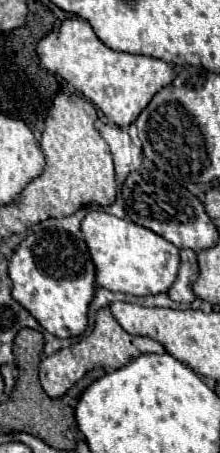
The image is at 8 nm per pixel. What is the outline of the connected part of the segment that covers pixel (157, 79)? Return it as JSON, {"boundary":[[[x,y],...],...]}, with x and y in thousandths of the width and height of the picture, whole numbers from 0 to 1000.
{"boundary":[[[323,35],[305,40],[268,66],[223,71],[177,93],[177,132],[186,141],[305,177],[350,203],[368,203],[386,216],[405,216],[486,265],[514,274],[577,283],[605,274],[650,238],[686,225],[686,216],[786,177],[786,150],[750,141],[741,132],[677,128],[677,124],[623,124],[623,119],[568,119],[523,115],[486,106],[423,71],[405,49]]]}

